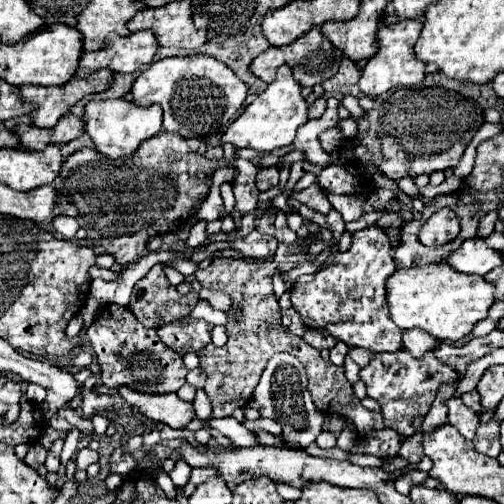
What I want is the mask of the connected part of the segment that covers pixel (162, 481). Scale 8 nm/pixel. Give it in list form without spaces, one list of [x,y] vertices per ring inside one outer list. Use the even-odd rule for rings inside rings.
[[[157,473],[155,481],[170,499],[176,500],[176,486],[174,485],[170,476],[167,473]]]

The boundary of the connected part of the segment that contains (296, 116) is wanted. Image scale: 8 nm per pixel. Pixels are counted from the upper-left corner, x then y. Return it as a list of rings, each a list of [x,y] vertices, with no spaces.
[[[279,66],[275,80],[267,84],[267,88],[243,110],[243,114],[221,136],[221,142],[231,142],[235,148],[271,152],[275,148],[289,146],[303,122],[307,122],[307,102],[301,98],[301,86],[293,80],[289,66]]]

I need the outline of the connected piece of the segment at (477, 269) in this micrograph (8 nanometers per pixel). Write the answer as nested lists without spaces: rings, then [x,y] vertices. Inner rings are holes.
[[[469,238],[469,240],[463,240],[461,248],[451,252],[445,258],[445,262],[453,266],[457,272],[485,276],[493,268],[501,266],[503,258],[501,258],[501,252],[489,248],[481,238]]]

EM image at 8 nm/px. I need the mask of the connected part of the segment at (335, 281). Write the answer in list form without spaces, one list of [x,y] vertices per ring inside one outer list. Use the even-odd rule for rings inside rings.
[[[369,226],[353,232],[351,248],[339,252],[309,284],[295,286],[291,304],[301,314],[305,326],[327,330],[347,346],[361,346],[371,352],[395,352],[401,348],[403,330],[391,322],[385,300],[385,280],[395,270],[397,264],[387,234],[377,226]]]

